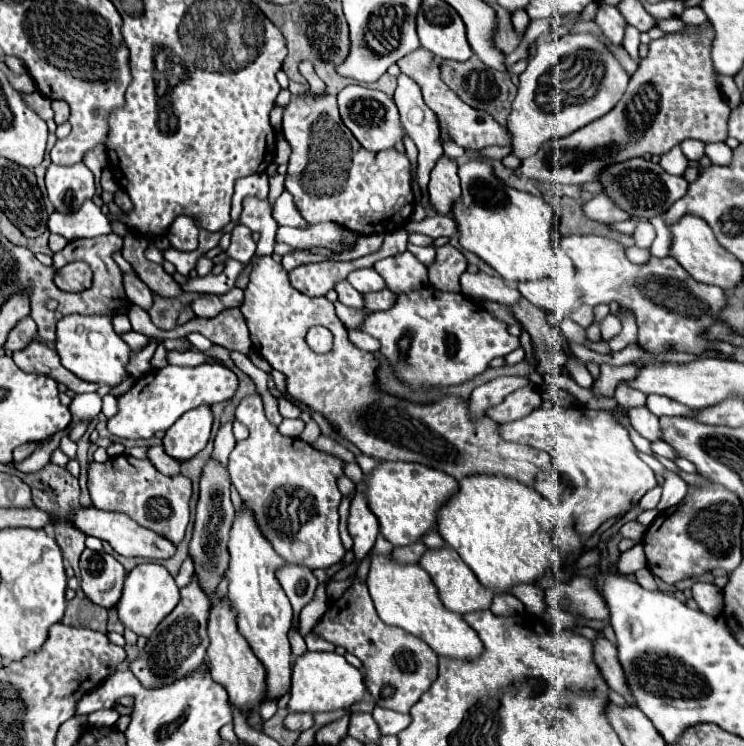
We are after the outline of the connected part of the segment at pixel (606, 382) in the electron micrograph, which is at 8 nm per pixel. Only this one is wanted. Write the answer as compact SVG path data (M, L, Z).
M601 365L601 377L595 381L593 391L605 397L613 397L615 387L619 381L629 381L637 375L639 367L635 365L621 365L621 367L611 367L611 365Z

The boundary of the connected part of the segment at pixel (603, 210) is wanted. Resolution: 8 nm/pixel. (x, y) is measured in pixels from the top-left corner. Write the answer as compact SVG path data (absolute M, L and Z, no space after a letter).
M595 195L591 201L587 201L587 205L583 207L583 211L587 213L589 219L593 221L603 221L603 223L613 223L613 221L627 221L631 219L631 215L623 209L619 209L611 197L605 195Z

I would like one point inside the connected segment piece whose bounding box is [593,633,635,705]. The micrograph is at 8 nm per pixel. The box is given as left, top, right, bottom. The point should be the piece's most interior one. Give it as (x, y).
(605, 653)

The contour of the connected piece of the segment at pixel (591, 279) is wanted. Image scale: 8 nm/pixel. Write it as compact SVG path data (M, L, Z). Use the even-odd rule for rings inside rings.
M567 235L557 245L575 265L575 281L581 291L581 301L589 307L617 301L623 309L629 307L637 317L637 343L649 353L687 351L703 353L711 341L701 337L703 329L721 319L725 293L715 285L697 283L673 257L651 257L645 265L633 265L619 243L597 235Z

